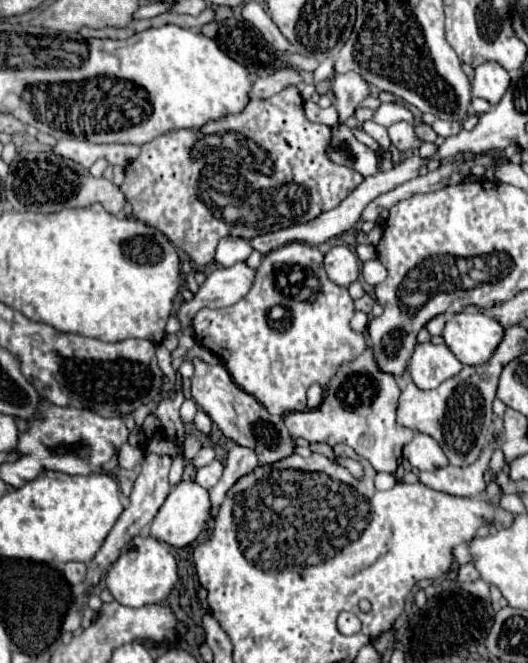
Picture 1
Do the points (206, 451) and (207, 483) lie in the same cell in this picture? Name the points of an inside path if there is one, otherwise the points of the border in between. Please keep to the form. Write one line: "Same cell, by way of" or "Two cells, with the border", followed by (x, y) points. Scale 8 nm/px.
Two cells, with the border (194, 471), (197, 471), (199, 468), (209, 465), (210, 463), (212, 463), (212, 461), (215, 461), (217, 458)

